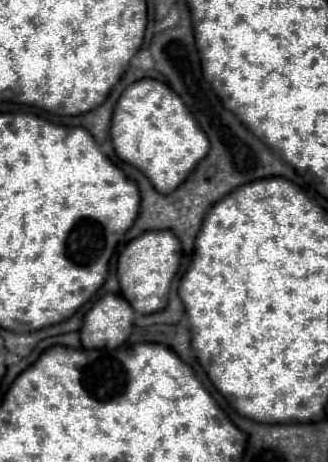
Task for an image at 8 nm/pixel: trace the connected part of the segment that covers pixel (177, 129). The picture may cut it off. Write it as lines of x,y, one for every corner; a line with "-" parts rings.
142,78
118,98
110,124
116,156
144,172
160,194
170,194
186,180
190,170
208,154
208,138
198,128
180,96
164,82

